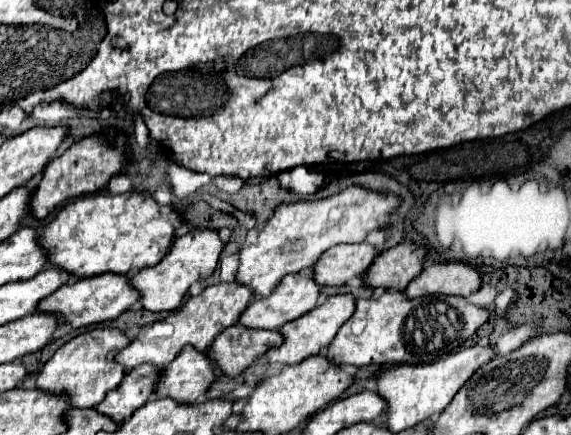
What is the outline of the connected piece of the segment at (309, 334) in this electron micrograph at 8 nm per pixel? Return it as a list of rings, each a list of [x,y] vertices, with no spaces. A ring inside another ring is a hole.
[[[344,293],[344,295],[332,295],[328,297],[326,303],[314,307],[312,311],[308,311],[306,315],[302,315],[300,319],[294,319],[290,323],[286,323],[280,331],[284,335],[284,343],[280,347],[274,347],[266,353],[268,361],[270,363],[298,363],[310,355],[318,355],[322,351],[328,349],[330,345],[330,339],[334,339],[338,327],[342,327],[342,323],[346,323],[346,319],[350,319],[350,315],[354,313],[354,307],[356,307],[356,299],[354,295],[350,293]]]

